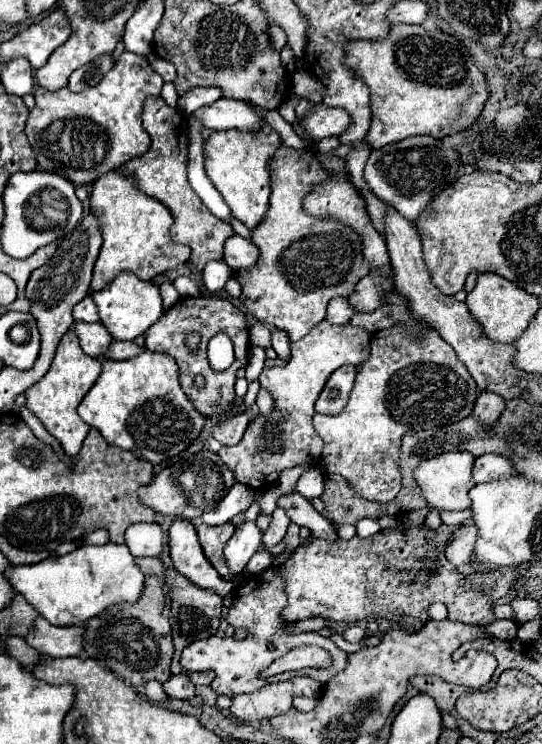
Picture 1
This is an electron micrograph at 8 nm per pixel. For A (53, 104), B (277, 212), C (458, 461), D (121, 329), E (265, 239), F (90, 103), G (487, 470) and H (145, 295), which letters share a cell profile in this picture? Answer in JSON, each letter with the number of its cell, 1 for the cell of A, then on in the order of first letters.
{"A":1,"B":2,"C":3,"D":4,"E":2,"F":1,"G":5,"H":4}

